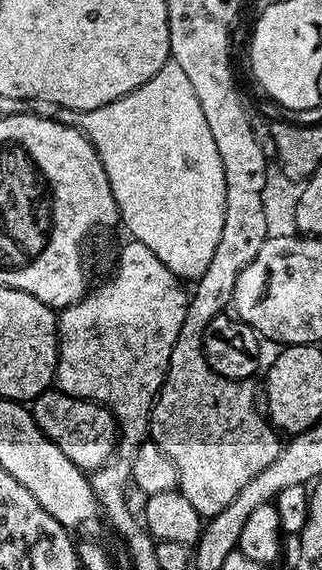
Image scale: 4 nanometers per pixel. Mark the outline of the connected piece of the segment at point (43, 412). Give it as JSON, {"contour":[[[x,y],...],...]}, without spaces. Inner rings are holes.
{"contour":[[[49,388],[34,399],[30,409],[38,428],[42,428],[44,435],[58,444],[70,460],[74,460],[79,470],[97,470],[114,457],[118,448],[119,427],[113,414],[99,402],[75,398],[58,388]]]}

